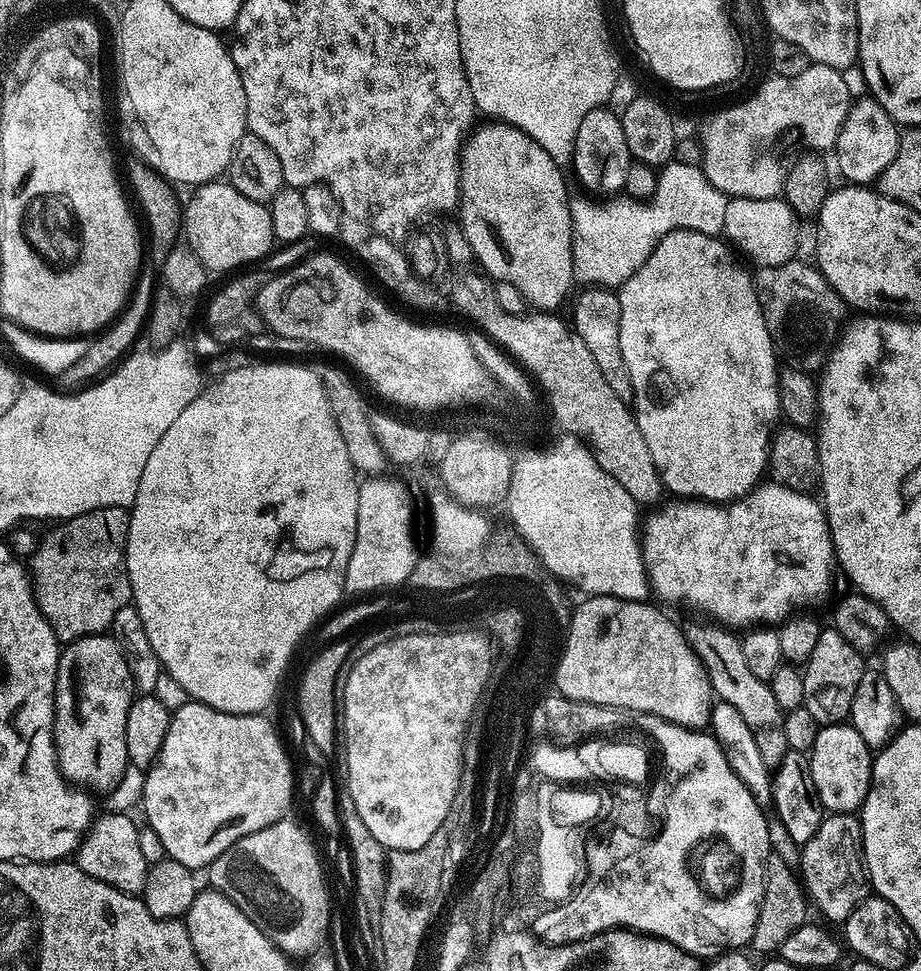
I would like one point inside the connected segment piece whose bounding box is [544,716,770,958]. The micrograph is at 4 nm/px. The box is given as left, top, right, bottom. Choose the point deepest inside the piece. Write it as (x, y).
(699, 883)

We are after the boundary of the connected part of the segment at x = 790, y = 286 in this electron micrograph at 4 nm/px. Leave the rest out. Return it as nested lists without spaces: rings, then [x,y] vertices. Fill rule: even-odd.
[[[793,258],[781,265],[759,267],[753,275],[753,284],[773,345],[783,355],[794,358],[795,367],[816,372],[826,362],[842,322],[840,318],[846,313],[846,305],[818,268],[799,260]]]

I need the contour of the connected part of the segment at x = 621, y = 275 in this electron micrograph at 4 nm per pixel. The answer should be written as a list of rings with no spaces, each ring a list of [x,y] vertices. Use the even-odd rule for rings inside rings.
[[[672,162],[656,177],[656,193],[650,202],[624,202],[628,204],[572,204],[572,227],[584,232],[584,276],[592,286],[619,289],[632,275],[647,265],[652,251],[668,232],[689,228],[707,236],[719,237],[724,231],[726,206],[729,197],[719,192],[706,178],[703,167],[686,166]]]

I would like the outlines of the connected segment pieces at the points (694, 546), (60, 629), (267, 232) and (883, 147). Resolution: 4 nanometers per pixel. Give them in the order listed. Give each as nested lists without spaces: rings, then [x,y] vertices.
[[[761,482],[738,500],[731,502],[705,502],[695,498],[676,498],[673,504],[661,503],[648,517],[642,520],[642,551],[644,554],[644,569],[648,572],[648,583],[651,591],[656,592],[664,600],[669,600],[672,604],[685,604],[688,608],[693,608],[696,612],[701,612],[701,617],[715,622],[721,626],[727,626],[732,630],[748,630],[753,626],[760,626],[765,620],[765,625],[779,626],[793,615],[795,608],[808,608],[811,604],[816,604],[819,600],[824,600],[828,596],[828,591],[832,588],[832,571],[837,571],[836,552],[832,548],[832,535],[828,532],[828,519],[824,517],[824,509],[821,501],[810,496],[807,491],[796,491],[787,488],[784,484],[777,482]]]
[[[127,508],[90,510],[86,514],[59,521],[55,526],[49,527],[52,529],[48,533],[39,537],[37,550],[30,557],[30,579],[36,593],[36,604],[61,642],[107,633],[114,622],[114,614],[118,614],[118,610],[122,610],[122,606],[131,601],[132,587],[124,561],[129,515]]]
[[[227,182],[201,184],[195,192],[196,197],[182,208],[182,236],[209,273],[228,272],[252,264],[274,247],[270,214],[265,205],[250,202],[246,194],[238,194]]]
[[[871,98],[857,99],[846,114],[846,122],[842,122],[842,130],[838,134],[834,149],[836,164],[840,167],[841,174],[848,179],[845,181],[852,186],[868,186],[879,181],[882,170],[886,170],[886,166],[890,166],[890,162],[894,162],[894,154],[898,154],[901,135],[901,129],[896,121],[890,118],[888,111],[877,100]]]

